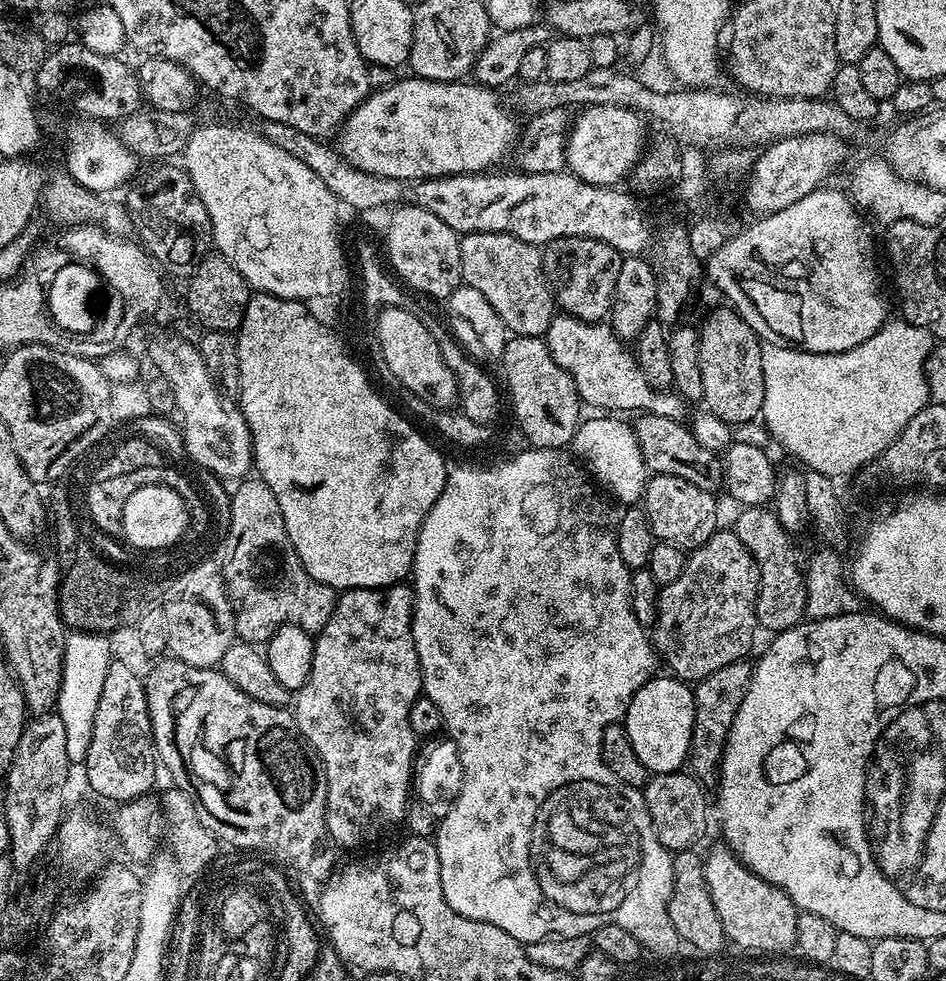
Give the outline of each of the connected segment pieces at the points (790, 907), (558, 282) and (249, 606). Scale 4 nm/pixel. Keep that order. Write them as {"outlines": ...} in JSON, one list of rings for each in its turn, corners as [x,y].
{"outlines":[[[[727,846],[719,847],[704,856],[704,873],[710,898],[714,898],[718,918],[722,918],[722,930],[729,941],[748,952],[760,952],[756,954],[768,958],[780,958],[791,953],[796,946],[798,930],[795,902],[778,886],[749,872]]],[[[567,236],[543,245],[542,266],[544,267],[544,276],[548,279],[548,289],[552,292],[555,307],[561,313],[568,313],[576,319],[587,322],[603,321],[611,310],[621,259],[621,253],[615,252],[606,242],[585,236]]],[[[247,478],[242,485],[234,488],[231,502],[228,535],[222,543],[222,588],[227,603],[230,608],[232,604],[232,612],[236,615],[235,635],[245,644],[264,646],[283,624],[302,626],[302,630],[313,634],[322,631],[326,622],[330,622],[330,614],[336,605],[337,589],[318,582],[302,566],[286,534],[286,522],[282,522],[282,510],[278,510],[278,498],[274,498],[274,490],[270,490],[264,480]]]]}

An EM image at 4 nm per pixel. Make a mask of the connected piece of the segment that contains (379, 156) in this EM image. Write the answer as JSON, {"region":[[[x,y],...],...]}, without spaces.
{"region":[[[411,78],[412,80],[397,79],[393,84],[387,84],[384,87],[377,87],[375,90],[369,91],[368,97],[359,104],[352,113],[348,115],[348,119],[343,121],[342,127],[339,129],[340,146],[338,145],[338,153],[340,158],[349,165],[350,168],[356,168],[364,171],[366,174],[385,175],[386,178],[402,179],[407,181],[434,180],[437,178],[447,178],[450,176],[463,176],[465,174],[484,174],[495,164],[500,164],[504,160],[504,155],[513,151],[514,145],[518,139],[518,124],[516,128],[517,117],[513,115],[507,107],[506,109],[500,105],[500,100],[495,91],[478,85],[474,82],[445,82],[442,80],[421,80],[419,78]]]}

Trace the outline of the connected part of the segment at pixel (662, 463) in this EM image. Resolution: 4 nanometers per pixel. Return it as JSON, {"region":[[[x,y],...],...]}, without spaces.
{"region":[[[640,414],[636,418],[634,427],[638,438],[638,450],[642,450],[642,458],[649,473],[686,478],[686,482],[694,482],[694,486],[710,493],[715,493],[721,487],[721,459],[717,453],[706,450],[706,446],[702,446],[698,438],[694,438],[691,427],[687,423],[649,414]]]}

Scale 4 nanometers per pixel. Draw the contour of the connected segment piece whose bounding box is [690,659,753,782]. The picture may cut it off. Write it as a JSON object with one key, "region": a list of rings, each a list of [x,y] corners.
{"region":[[[747,659],[735,660],[730,666],[722,666],[722,670],[714,670],[714,674],[695,685],[696,717],[692,731],[690,771],[701,782],[707,782],[711,776],[713,779],[717,775],[724,741],[728,739],[728,731],[738,714],[738,706],[750,686],[753,665],[748,663]]]}

